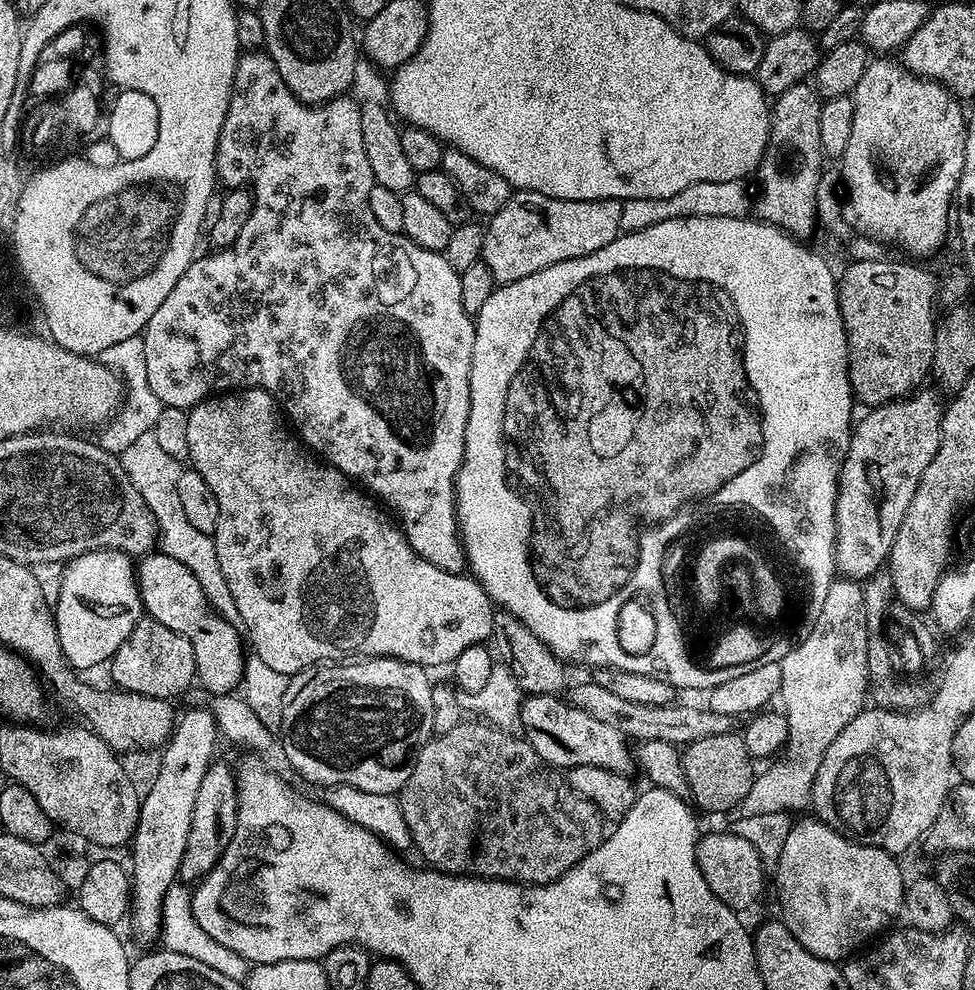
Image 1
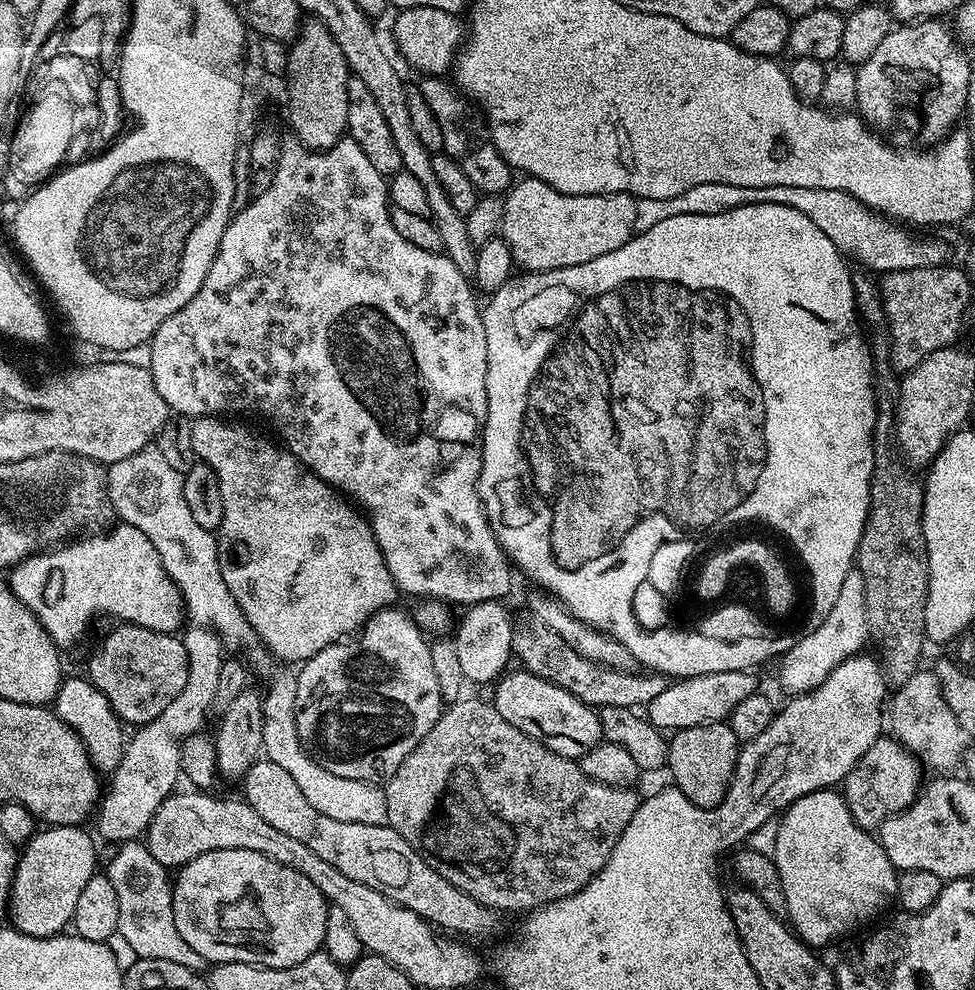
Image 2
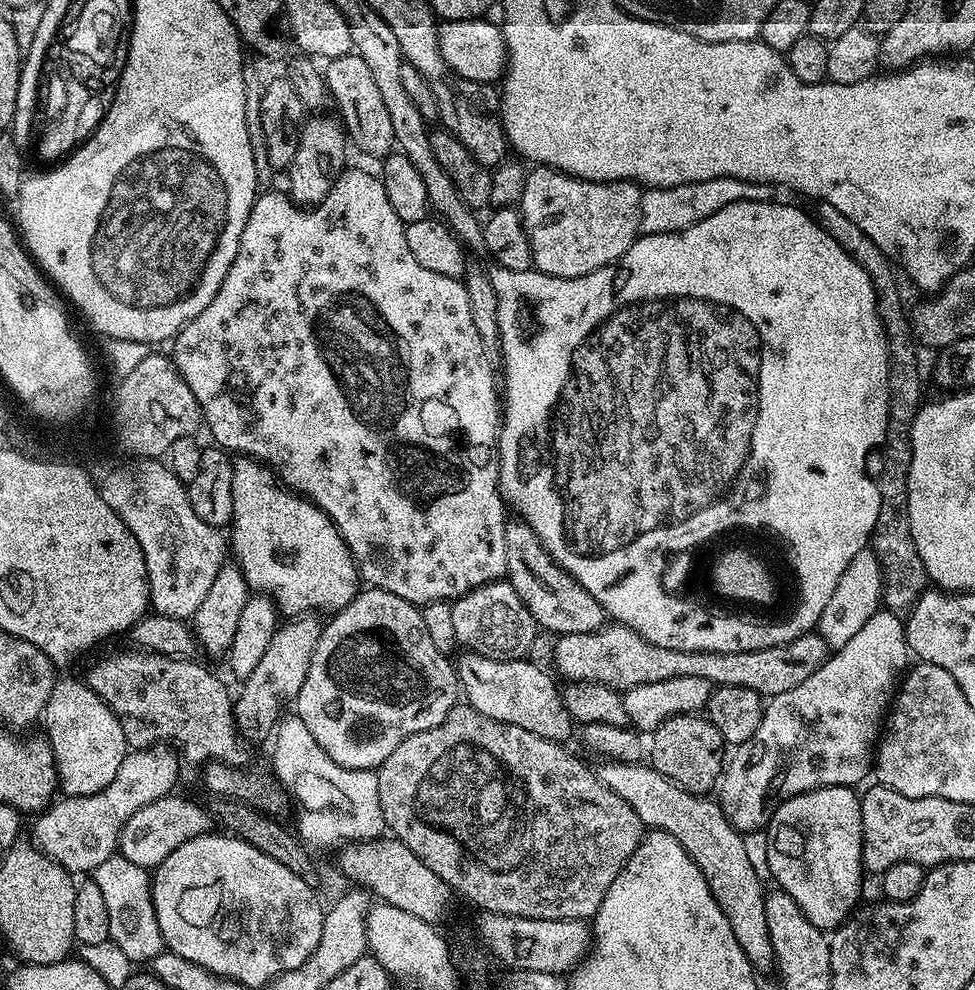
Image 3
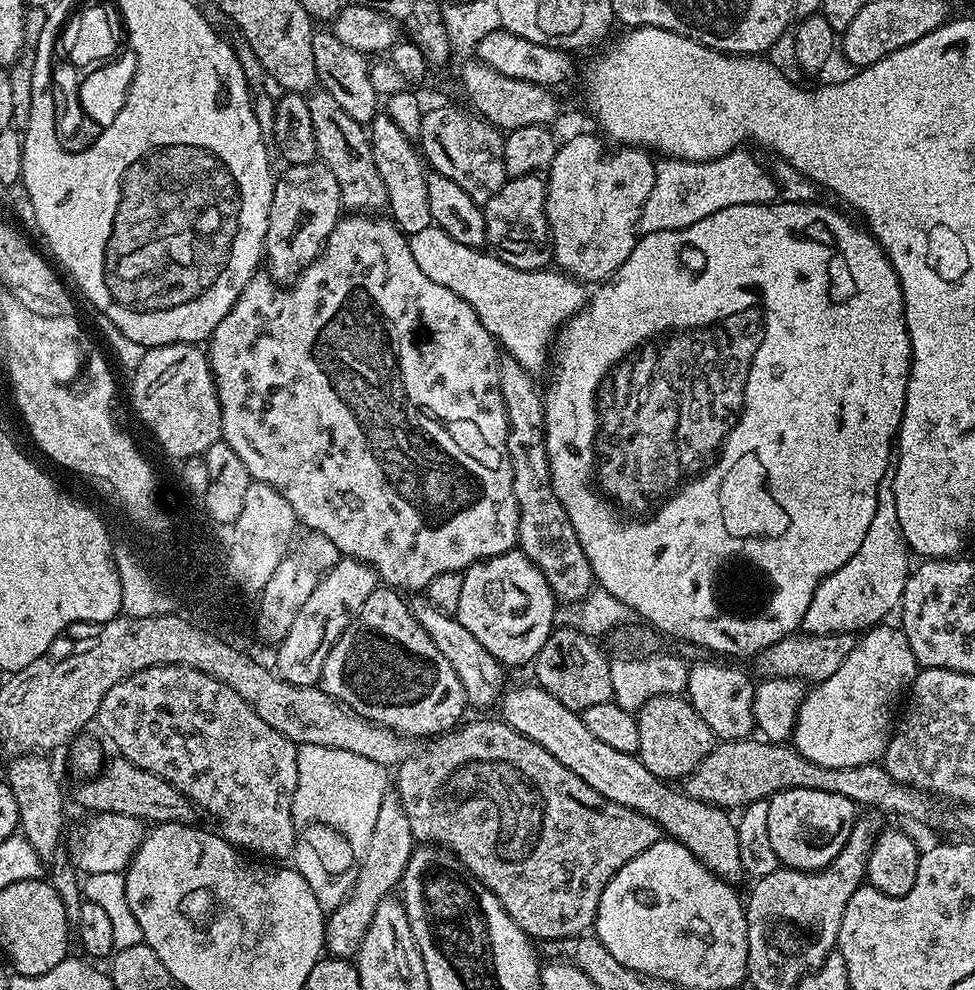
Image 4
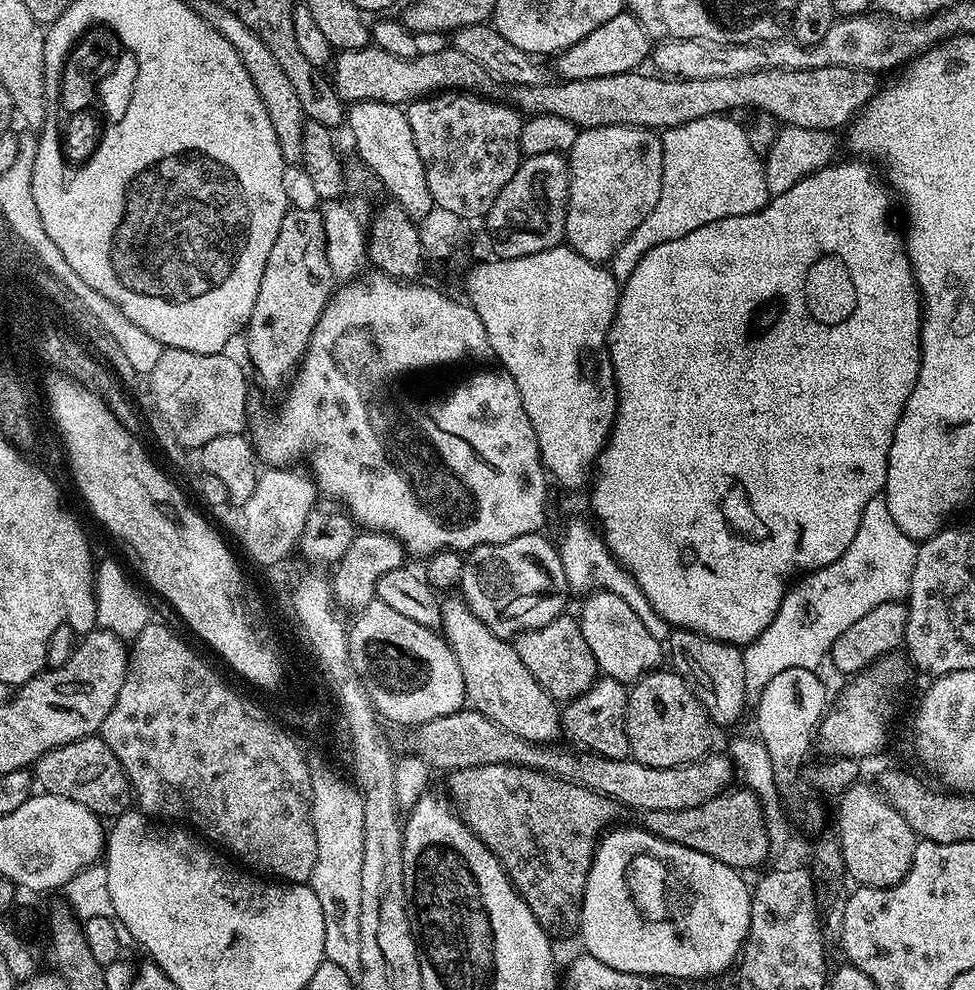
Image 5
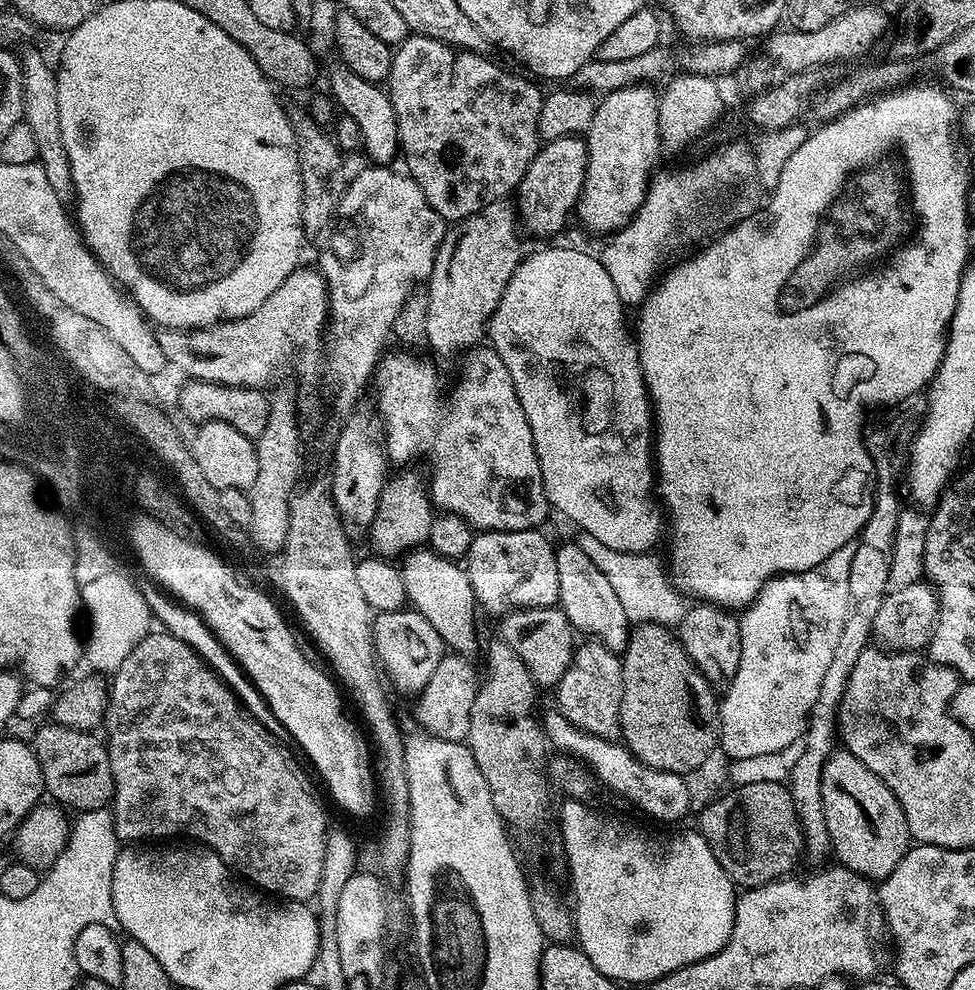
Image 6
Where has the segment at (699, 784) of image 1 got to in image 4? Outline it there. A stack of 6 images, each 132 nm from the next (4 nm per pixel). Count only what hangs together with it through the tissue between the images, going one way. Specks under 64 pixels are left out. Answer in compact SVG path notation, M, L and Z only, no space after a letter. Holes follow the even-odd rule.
M683 695L679 696L655 696L650 698L635 713L638 726L638 755L640 761L660 780L665 782L680 782L685 776L689 776L710 754L714 746L714 737L710 726L698 718L698 710L689 704Z

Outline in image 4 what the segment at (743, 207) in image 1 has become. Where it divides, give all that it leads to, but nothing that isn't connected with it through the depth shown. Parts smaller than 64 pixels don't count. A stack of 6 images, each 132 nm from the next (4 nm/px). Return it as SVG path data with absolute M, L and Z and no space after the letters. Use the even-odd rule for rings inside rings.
M737 150L706 162L661 159L656 165L654 190L650 190L646 206L642 206L639 231L678 230L694 226L694 222L702 222L702 218L718 214L718 210L726 210L726 206L773 203L777 199L774 178L769 169L748 152L751 151Z

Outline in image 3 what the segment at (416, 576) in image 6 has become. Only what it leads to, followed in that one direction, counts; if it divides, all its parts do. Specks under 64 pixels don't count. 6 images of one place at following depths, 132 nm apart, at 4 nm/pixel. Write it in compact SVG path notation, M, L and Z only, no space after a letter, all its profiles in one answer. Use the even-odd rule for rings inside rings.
M604 762L595 769L596 777L618 798L625 800L638 814L638 818L644 823L645 829L665 832L675 838L686 850L686 854L698 866L702 878L712 891L712 897L718 902L722 914L726 914L726 922L730 922L730 930L734 930L734 938L738 938L738 946L742 946L742 954L752 963L757 973L773 971L774 957L772 955L772 939L770 930L766 922L766 895L765 881L760 880L757 874L754 874L753 864L749 863L749 856L746 855L746 846L744 845L744 836L728 821L726 814L721 810L719 803L708 796L695 796L686 790L682 790L674 782L670 782L658 770L649 766L647 763L639 764L614 764Z

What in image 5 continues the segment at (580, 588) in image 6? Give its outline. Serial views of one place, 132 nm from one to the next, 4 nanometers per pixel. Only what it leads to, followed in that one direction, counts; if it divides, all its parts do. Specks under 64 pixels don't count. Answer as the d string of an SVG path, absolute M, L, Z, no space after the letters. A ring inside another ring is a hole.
M593 591L585 595L582 602L584 605L578 612L582 637L593 651L594 662L604 676L614 678L619 684L631 686L647 672L657 671L663 665L660 663L665 663L665 645L654 639L641 619L630 610L629 603L624 602L618 594Z

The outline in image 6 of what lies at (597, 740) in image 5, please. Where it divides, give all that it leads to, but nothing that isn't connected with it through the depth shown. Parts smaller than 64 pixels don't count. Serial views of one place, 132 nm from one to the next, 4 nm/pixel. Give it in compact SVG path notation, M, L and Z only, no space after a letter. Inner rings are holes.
M588 638L575 645L569 668L555 685L555 707L578 730L598 738L616 740L620 736L620 711L622 710L621 657L602 642Z

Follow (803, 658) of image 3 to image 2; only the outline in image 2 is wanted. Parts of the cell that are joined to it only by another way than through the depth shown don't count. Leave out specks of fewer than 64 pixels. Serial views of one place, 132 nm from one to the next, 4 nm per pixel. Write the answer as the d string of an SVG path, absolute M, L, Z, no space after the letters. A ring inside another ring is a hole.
M531 618L517 619L513 623L512 650L515 659L524 663L521 664L523 671L532 672L554 686L562 686L562 690L574 694L574 698L584 704L591 704L597 710L608 706L630 709L635 709L638 704L646 706L651 700L658 698L658 694L662 694L662 690L666 690L670 683L669 677L661 676L658 672L649 671L644 674L648 676L636 676L635 671L619 672L582 658L582 654L578 654L578 650L570 650L570 646L566 646L566 642L562 642L562 638L554 634L554 630Z

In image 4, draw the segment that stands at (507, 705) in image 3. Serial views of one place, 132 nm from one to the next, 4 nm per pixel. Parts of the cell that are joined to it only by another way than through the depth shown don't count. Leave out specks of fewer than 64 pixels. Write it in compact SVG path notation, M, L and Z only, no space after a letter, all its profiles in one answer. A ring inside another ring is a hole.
M413 595L408 600L408 608L422 626L422 630L426 630L426 634L430 634L430 642L434 642L434 646L438 646L442 658L446 658L446 662L450 662L450 666L454 666L454 674L458 674L458 682L462 682L465 701L471 707L472 704L476 708L488 708L491 704L493 707L502 695L500 679L506 672L505 665L494 659L486 650L486 646L482 646L482 642L478 642L478 638L474 638L474 634L470 634L470 630L466 630L466 626L462 626L462 622L458 622L455 615L439 612L428 601L427 595Z

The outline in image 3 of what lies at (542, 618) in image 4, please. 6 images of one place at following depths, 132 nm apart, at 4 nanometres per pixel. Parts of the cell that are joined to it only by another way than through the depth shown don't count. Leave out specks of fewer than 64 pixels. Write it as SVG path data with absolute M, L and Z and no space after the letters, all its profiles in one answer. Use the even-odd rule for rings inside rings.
M507 579L478 586L464 596L457 596L451 605L454 634L461 649L495 660L519 660L529 655L538 625L530 610L526 610L522 598L514 594L514 586Z

